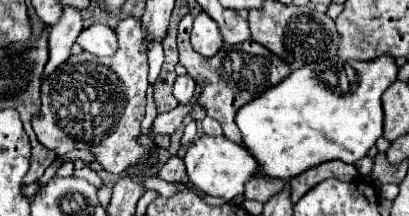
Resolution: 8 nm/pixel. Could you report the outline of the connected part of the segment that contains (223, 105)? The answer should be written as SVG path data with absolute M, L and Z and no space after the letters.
M185 16L179 24L179 36L177 36L179 62L187 68L189 76L203 82L203 92L199 96L199 104L205 106L207 116L215 118L223 126L223 132L231 142L243 144L241 142L241 132L239 132L239 128L235 126L235 120L233 120L237 110L243 104L247 104L249 100L253 100L255 96L259 96L261 92L265 92L265 88L275 86L277 82L281 82L285 76L289 76L291 70L279 56L273 56L265 46L261 46L253 40L247 40L247 42L235 44L235 46L225 44L221 48L221 52L215 54L213 58L203 58L191 48L189 32L191 32L191 22Z

